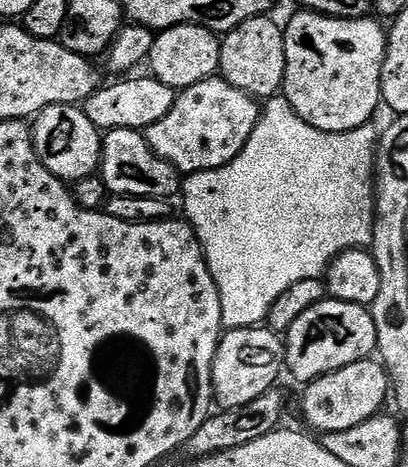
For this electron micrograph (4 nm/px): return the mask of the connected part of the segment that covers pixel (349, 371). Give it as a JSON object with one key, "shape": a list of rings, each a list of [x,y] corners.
{"shape":[[[375,357],[363,358],[354,364],[346,364],[346,368],[338,368],[338,372],[330,372],[321,378],[315,378],[307,383],[304,390],[304,418],[313,426],[313,431],[320,434],[333,434],[334,432],[346,432],[346,428],[358,428],[366,420],[377,417],[384,406],[384,401],[390,398],[390,383],[388,374],[384,370],[383,362]]]}

